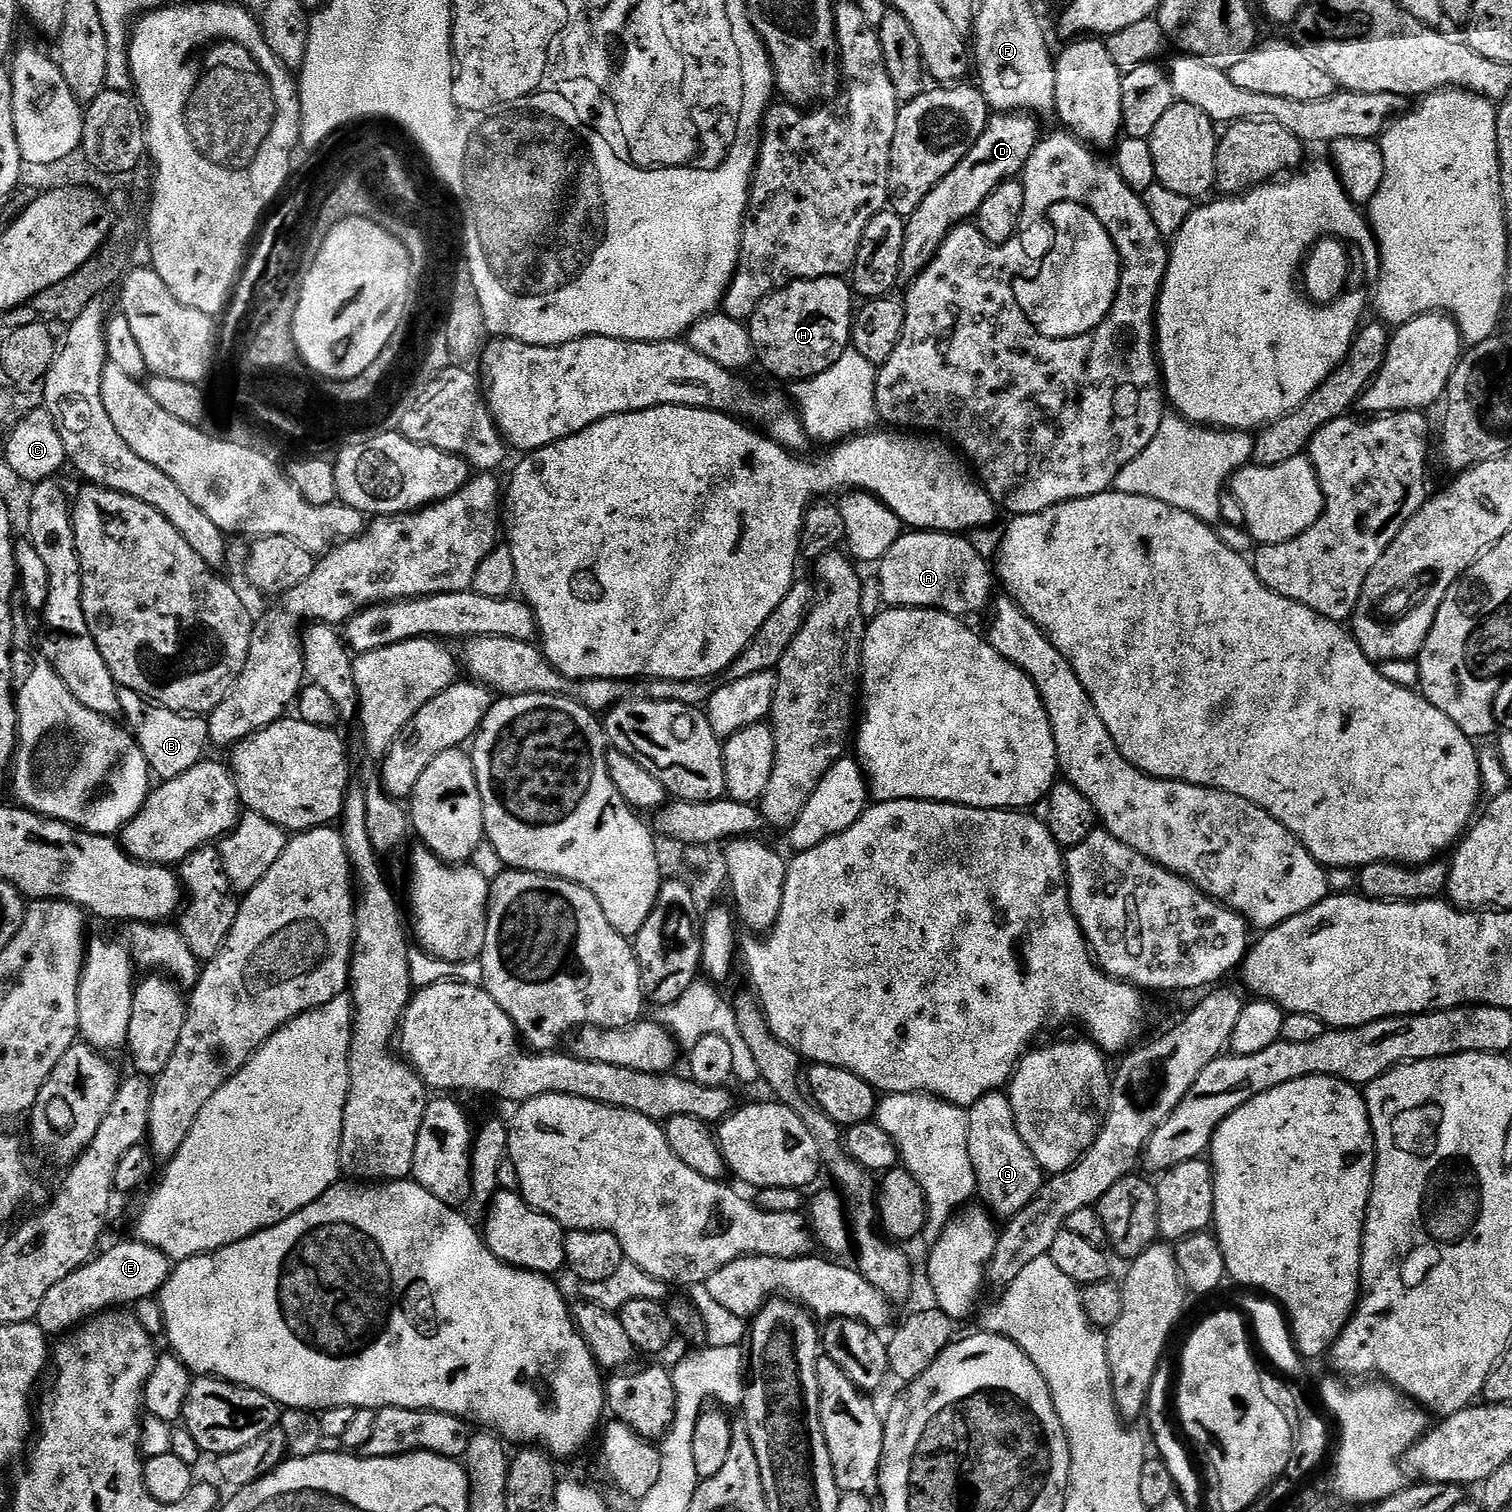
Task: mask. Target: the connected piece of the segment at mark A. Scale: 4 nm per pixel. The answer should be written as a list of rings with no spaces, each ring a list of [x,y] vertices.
[[[905,531],[878,561],[879,568],[882,598],[888,608],[935,608],[968,618],[971,612],[987,609],[994,596],[994,572],[989,561],[960,534]]]

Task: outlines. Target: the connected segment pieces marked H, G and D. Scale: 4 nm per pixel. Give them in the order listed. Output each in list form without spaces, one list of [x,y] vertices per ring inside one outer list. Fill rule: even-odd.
[[[823,276],[813,280],[795,280],[787,284],[779,292],[767,296],[753,314],[751,320],[747,321],[746,327],[752,345],[756,347],[755,359],[760,360],[766,367],[772,368],[772,372],[780,380],[792,380],[799,382],[811,380],[812,377],[830,370],[842,354],[849,351],[852,343],[852,322],[854,319],[854,293],[851,283],[839,276]]]
[[[1003,1091],[988,1092],[967,1109],[967,1114],[968,1149],[976,1171],[979,1199],[984,1199],[981,1200],[983,1207],[989,1213],[1003,1218],[1014,1217],[1038,1195],[1046,1173],[1038,1166],[1034,1154],[1030,1154],[1026,1142],[1018,1134],[1011,1099]]]
[[[996,114],[988,121],[988,129],[978,138],[976,145],[958,162],[958,166],[942,183],[920,203],[919,210],[907,217],[908,237],[902,250],[901,277],[911,282],[924,271],[936,256],[942,242],[958,224],[971,221],[976,212],[990,198],[990,194],[1009,178],[1023,173],[1042,132],[1036,129],[1037,121],[1028,114]]]

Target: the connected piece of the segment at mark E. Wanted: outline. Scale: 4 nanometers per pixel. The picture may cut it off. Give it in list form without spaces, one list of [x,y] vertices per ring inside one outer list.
[[[135,1238],[124,1240],[103,1252],[104,1249],[88,1263],[74,1270],[74,1274],[62,1278],[62,1282],[56,1286],[50,1286],[46,1298],[42,1298],[42,1306],[38,1306],[35,1319],[45,1334],[67,1333],[93,1314],[117,1306],[132,1306],[142,1298],[156,1296],[168,1281],[174,1267],[173,1261],[166,1254]]]

